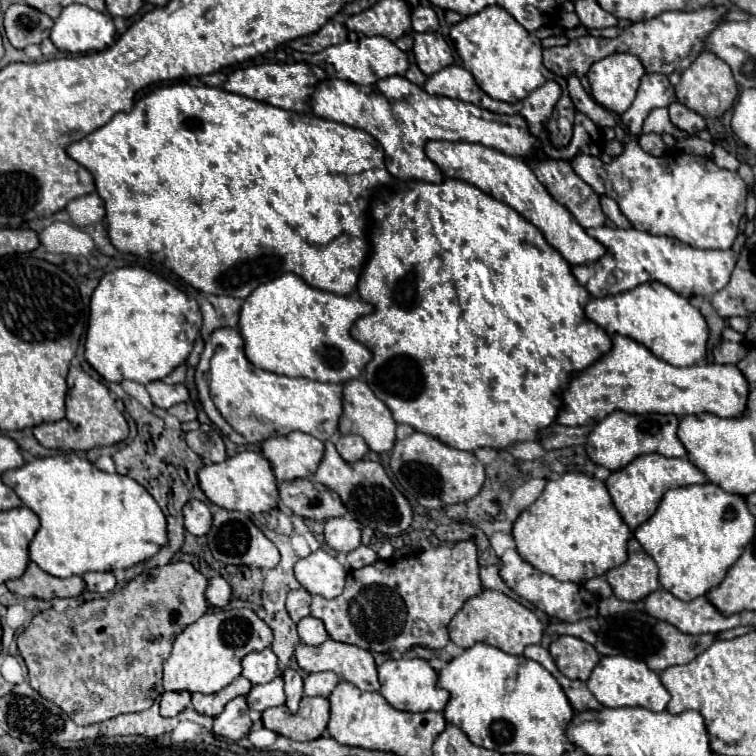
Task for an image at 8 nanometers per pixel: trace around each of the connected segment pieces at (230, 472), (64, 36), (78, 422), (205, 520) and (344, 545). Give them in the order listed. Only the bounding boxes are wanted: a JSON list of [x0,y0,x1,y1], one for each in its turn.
[[198,451,278,513],[50,3,116,53],[34,367,128,451],[184,501,212,535],[324,517,360,553]]

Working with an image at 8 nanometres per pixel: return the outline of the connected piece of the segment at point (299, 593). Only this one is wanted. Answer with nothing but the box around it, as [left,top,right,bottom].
[286,587,310,623]

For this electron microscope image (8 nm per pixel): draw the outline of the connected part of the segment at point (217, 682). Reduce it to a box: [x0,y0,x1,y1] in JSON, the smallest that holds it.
[164,609,272,693]

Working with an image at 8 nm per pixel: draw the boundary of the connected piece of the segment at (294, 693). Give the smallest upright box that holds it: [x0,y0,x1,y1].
[282,669,304,713]

